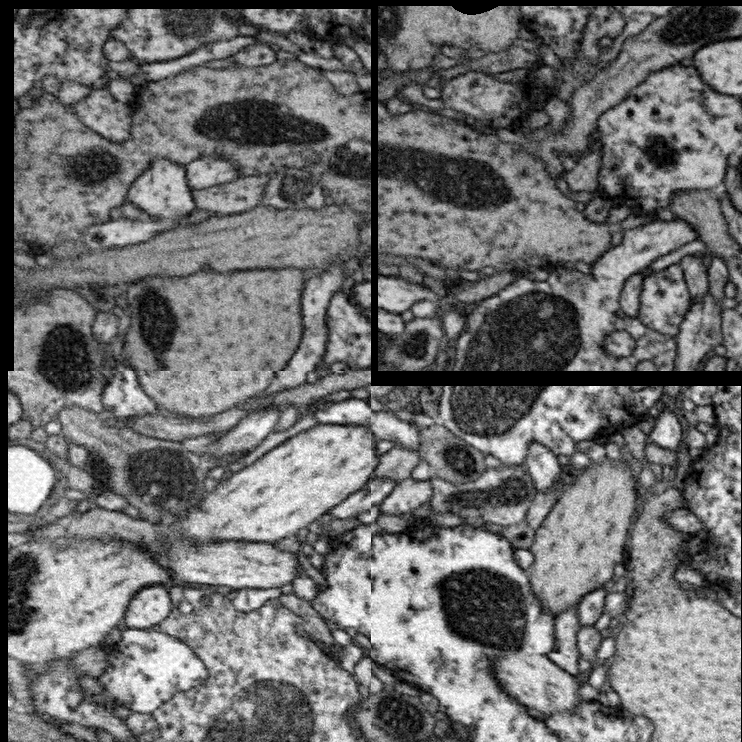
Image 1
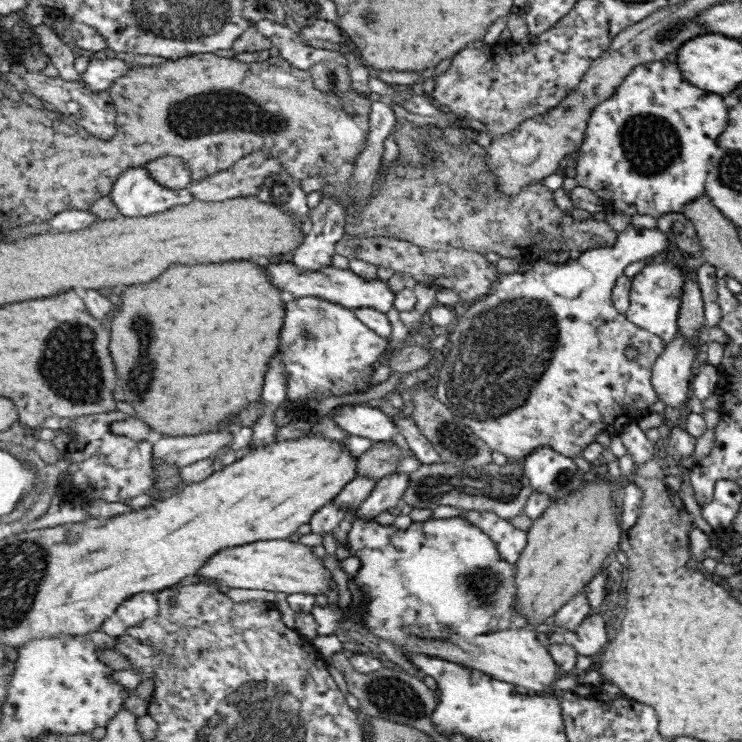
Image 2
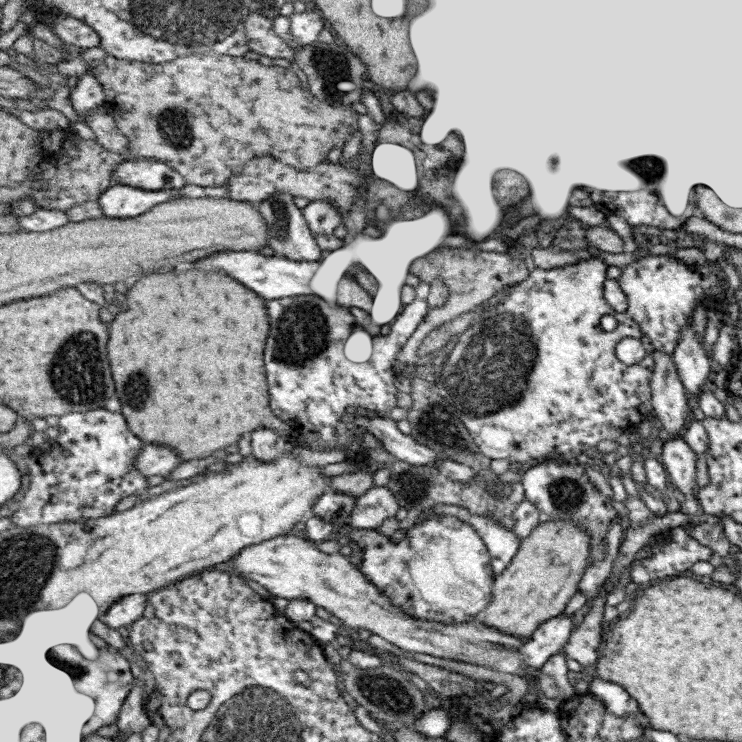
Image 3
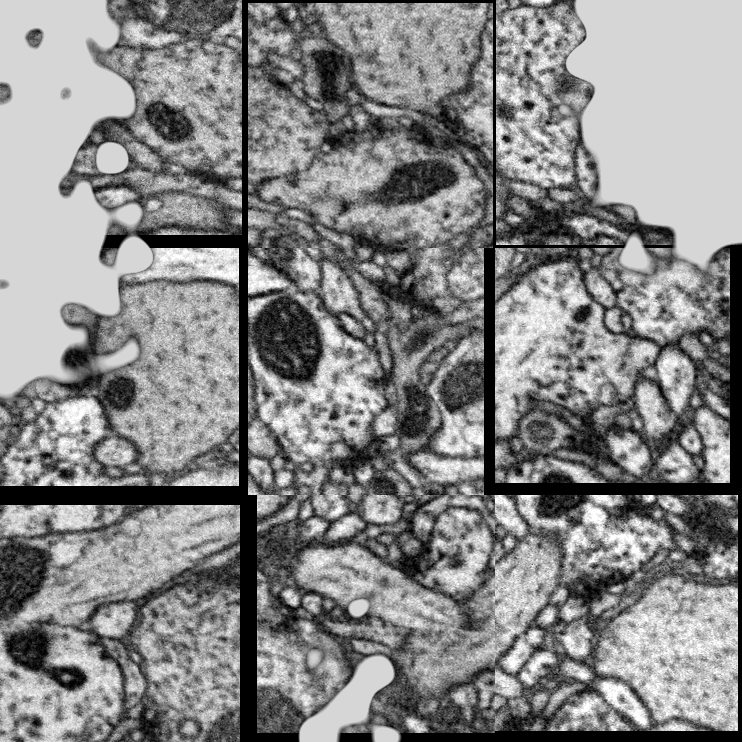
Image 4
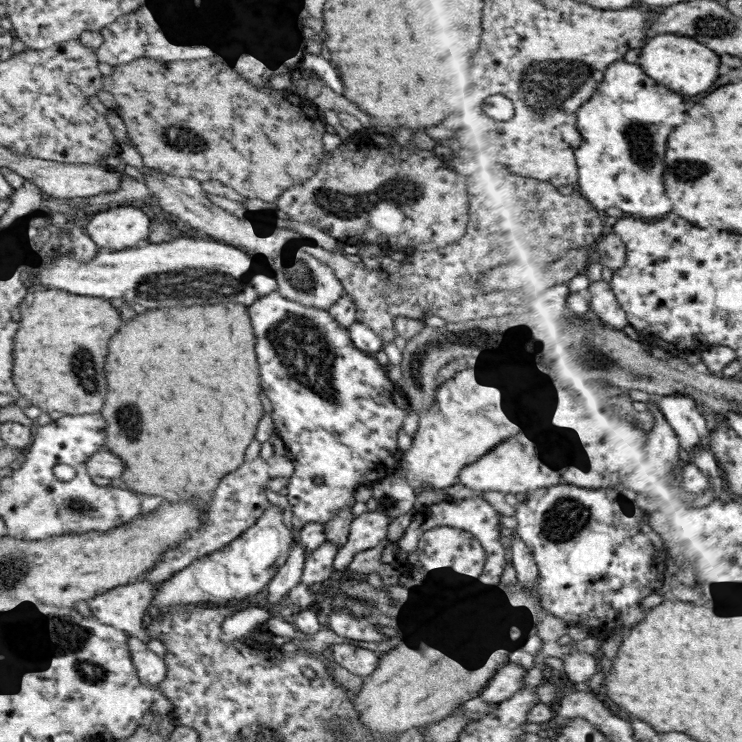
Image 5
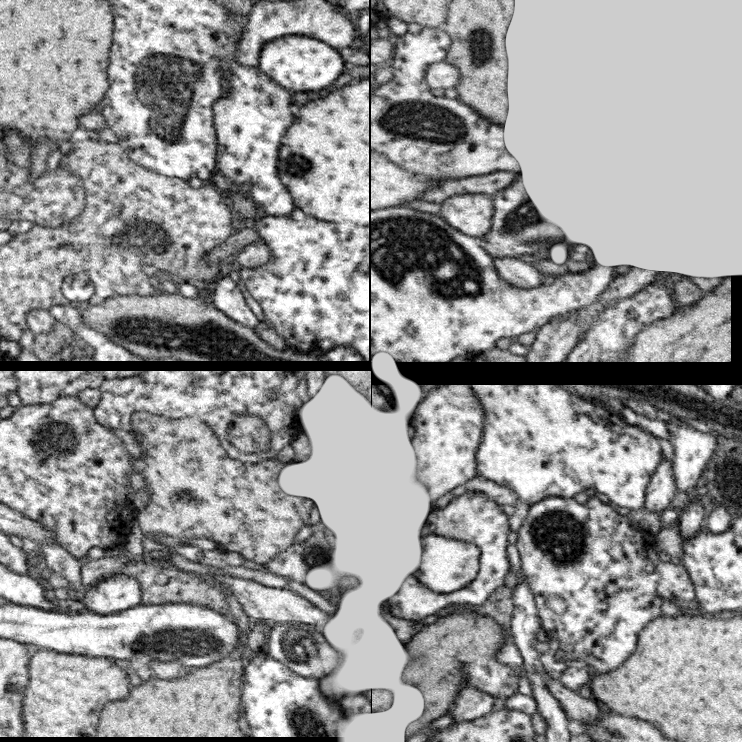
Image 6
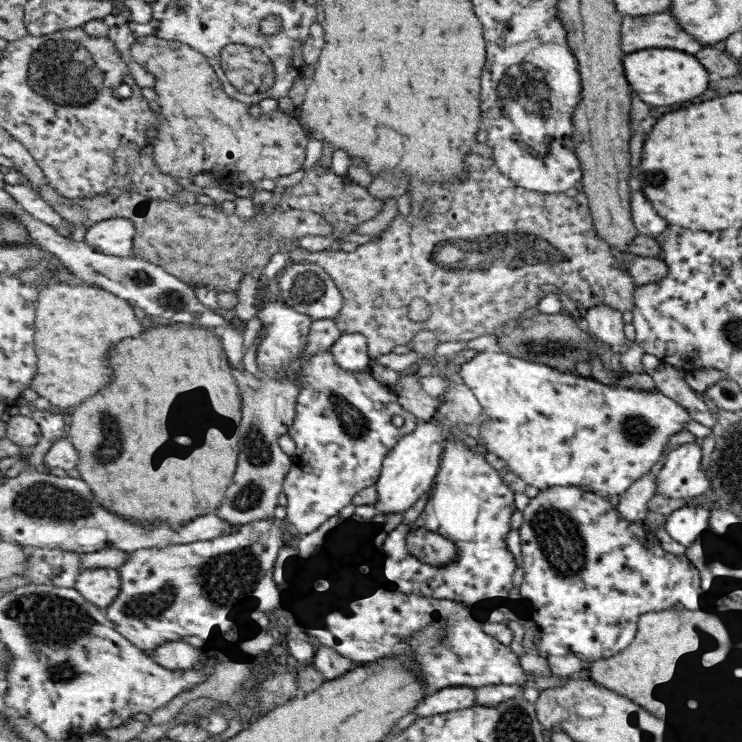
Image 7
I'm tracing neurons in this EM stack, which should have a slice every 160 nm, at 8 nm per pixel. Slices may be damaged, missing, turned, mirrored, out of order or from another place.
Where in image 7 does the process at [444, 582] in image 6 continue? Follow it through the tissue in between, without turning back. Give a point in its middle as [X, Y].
[434, 550]

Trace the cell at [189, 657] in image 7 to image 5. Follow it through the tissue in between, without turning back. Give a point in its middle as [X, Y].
[152, 668]

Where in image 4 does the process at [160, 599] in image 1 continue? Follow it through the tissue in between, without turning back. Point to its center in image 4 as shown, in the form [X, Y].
[115, 621]

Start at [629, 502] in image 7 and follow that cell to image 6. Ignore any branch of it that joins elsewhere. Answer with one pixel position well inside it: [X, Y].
[661, 488]

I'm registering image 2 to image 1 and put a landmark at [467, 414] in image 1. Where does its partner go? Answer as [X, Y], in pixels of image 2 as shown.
[469, 399]

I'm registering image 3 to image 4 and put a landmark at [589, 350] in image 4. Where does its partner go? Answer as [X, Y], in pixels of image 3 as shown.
[601, 362]

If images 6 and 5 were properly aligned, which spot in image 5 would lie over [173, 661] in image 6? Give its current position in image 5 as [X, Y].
[176, 301]

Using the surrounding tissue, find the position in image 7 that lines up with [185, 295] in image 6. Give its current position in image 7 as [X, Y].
[559, 306]

